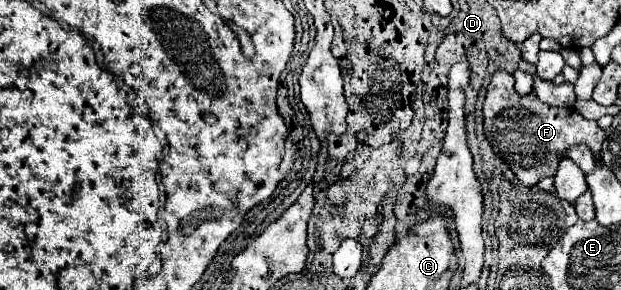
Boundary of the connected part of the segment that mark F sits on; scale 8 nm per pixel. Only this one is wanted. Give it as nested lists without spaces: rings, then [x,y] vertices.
[[[496,71],[484,99],[484,133],[494,153],[514,171],[526,187],[544,177],[554,177],[564,153],[574,145],[586,145],[594,159],[600,161],[604,131],[596,121],[584,119],[574,107],[552,107],[542,103],[536,93],[526,97],[514,91],[514,77],[508,71]]]

